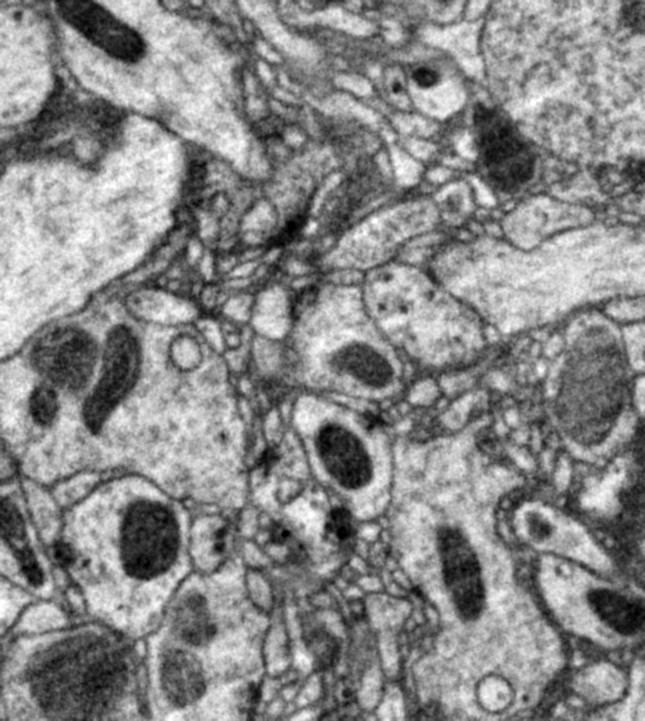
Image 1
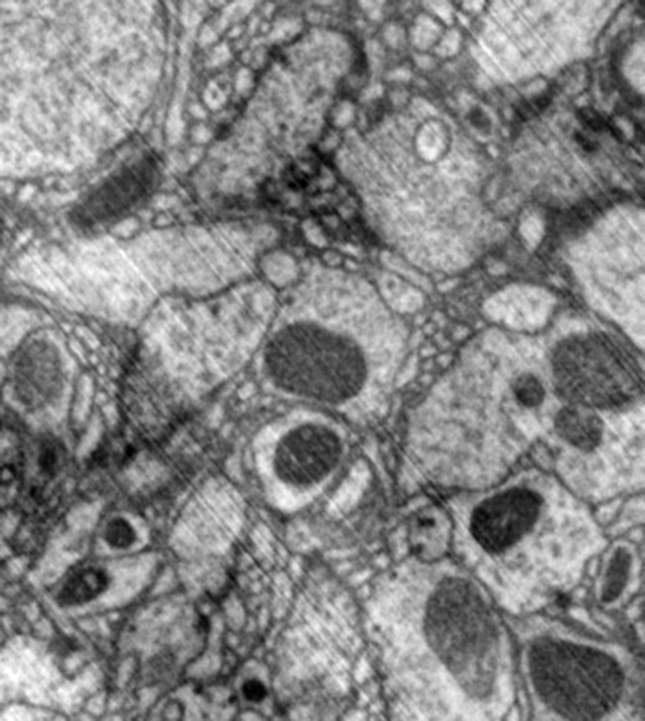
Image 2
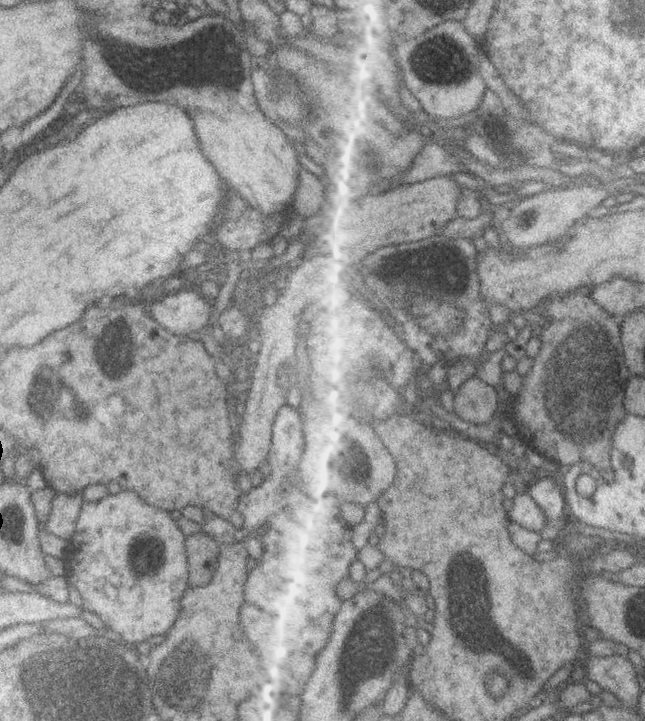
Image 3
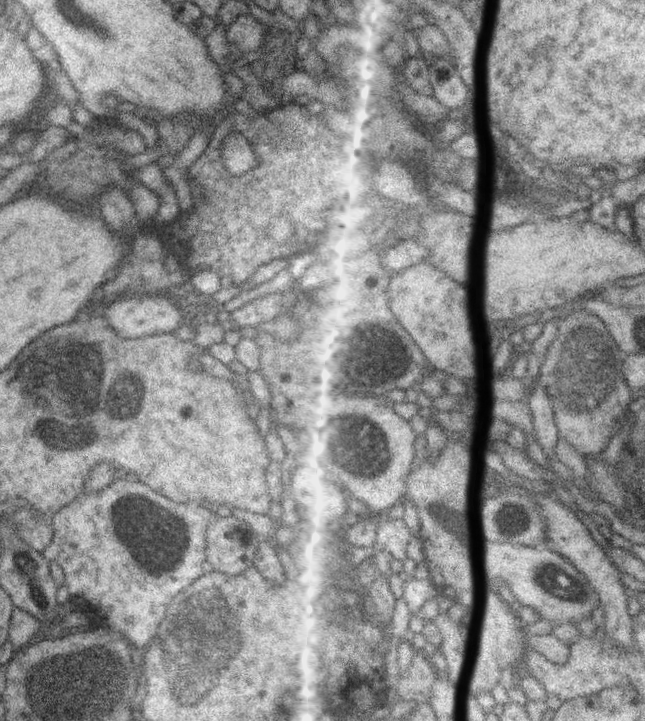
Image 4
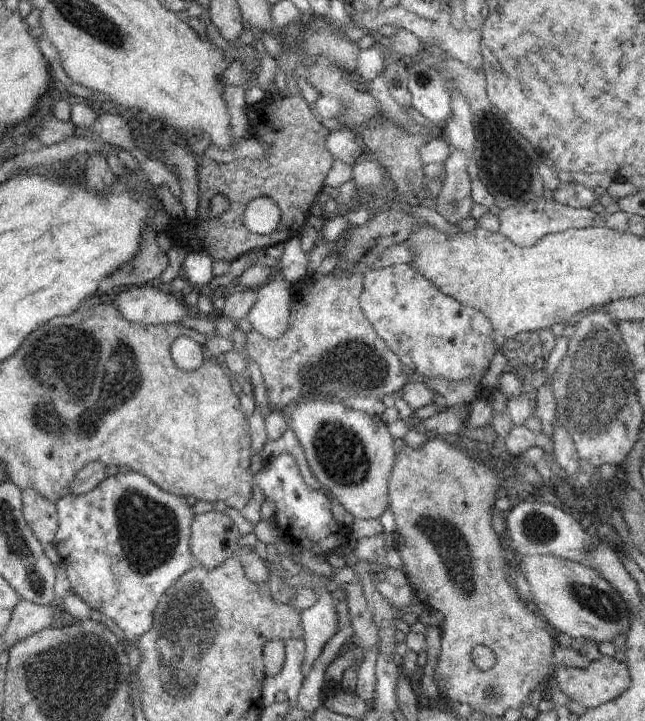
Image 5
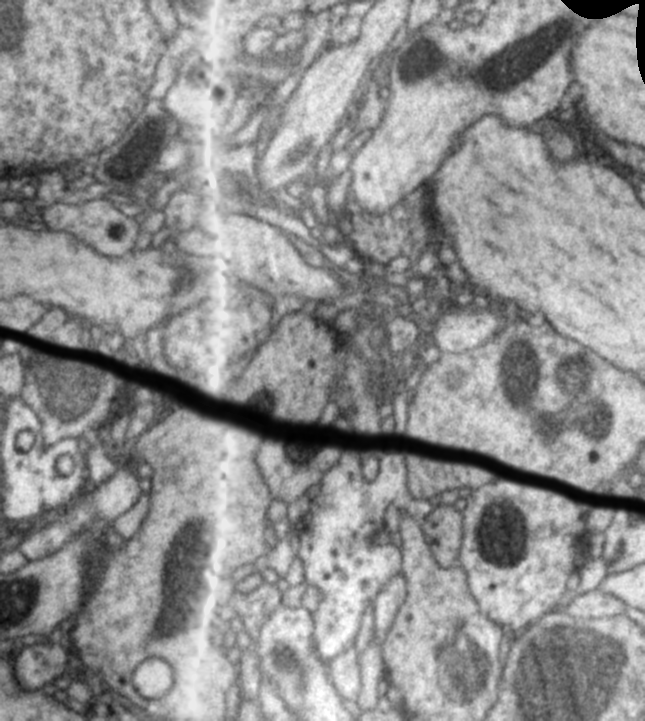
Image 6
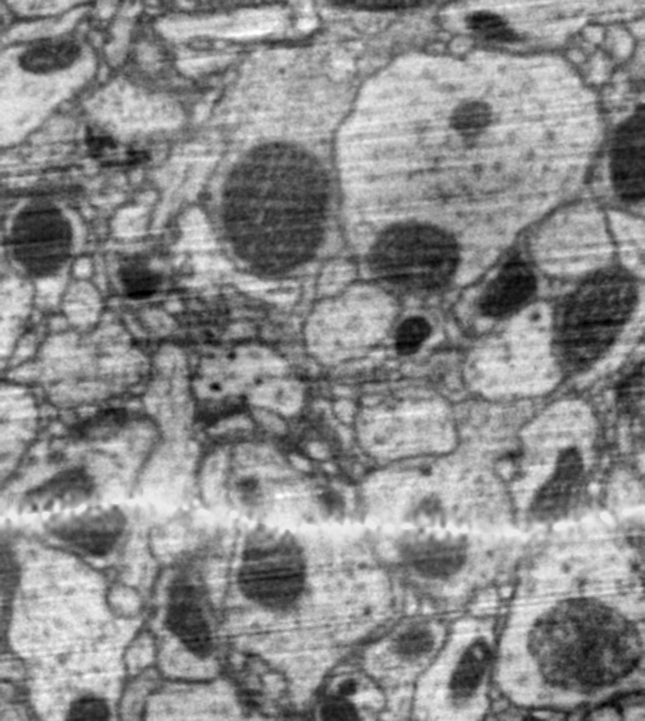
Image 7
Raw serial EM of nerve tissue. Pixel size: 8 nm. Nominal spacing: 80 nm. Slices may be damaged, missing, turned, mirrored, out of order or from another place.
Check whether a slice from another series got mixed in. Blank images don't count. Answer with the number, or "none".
7

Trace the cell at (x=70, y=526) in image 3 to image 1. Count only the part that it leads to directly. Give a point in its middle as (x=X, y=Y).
(x=73, y=490)

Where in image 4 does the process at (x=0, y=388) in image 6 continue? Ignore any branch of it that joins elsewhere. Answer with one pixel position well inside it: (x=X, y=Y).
(x=639, y=369)

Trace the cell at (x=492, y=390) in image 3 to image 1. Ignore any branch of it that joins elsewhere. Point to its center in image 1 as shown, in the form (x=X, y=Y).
(x=462, y=410)

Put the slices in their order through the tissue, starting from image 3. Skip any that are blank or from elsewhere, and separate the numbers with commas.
3, 6, 1, 5, 4, 2

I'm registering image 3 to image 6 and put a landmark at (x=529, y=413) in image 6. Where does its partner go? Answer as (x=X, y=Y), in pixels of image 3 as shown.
(x=107, y=397)

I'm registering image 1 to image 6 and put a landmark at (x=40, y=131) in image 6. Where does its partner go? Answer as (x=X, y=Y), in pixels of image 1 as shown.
(x=598, y=120)

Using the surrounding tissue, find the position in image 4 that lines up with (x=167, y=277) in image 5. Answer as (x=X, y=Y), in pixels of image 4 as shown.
(x=178, y=287)

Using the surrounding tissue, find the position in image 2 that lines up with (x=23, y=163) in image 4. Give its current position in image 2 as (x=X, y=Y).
(x=626, y=154)

